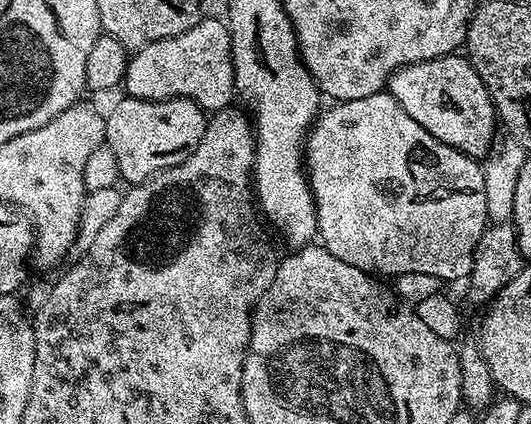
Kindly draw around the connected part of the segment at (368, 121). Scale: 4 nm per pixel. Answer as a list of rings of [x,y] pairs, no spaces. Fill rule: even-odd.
[[[381,92],[374,96],[362,96],[362,100],[336,102],[329,110],[321,109],[306,134],[306,177],[308,188],[312,192],[312,204],[316,207],[316,232],[319,241],[330,253],[338,256],[338,260],[346,260],[346,264],[354,264],[354,268],[365,270],[373,276],[426,272],[426,276],[438,276],[448,283],[455,278],[467,279],[471,275],[472,259],[477,255],[478,240],[489,225],[486,212],[486,184],[481,163],[466,156],[461,150],[450,148],[434,136],[430,136],[430,132],[426,132],[426,128],[422,128],[418,120],[413,120],[406,108],[402,108],[402,104],[398,104],[398,100],[394,100],[391,94]]]

